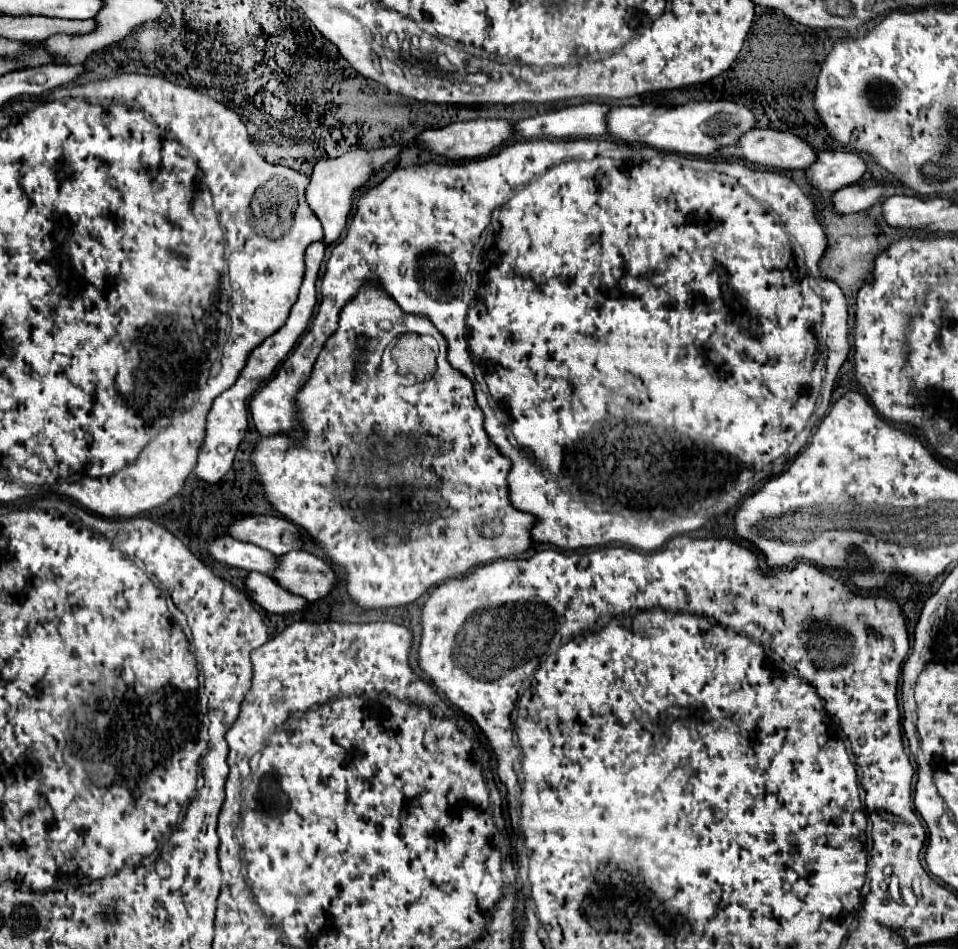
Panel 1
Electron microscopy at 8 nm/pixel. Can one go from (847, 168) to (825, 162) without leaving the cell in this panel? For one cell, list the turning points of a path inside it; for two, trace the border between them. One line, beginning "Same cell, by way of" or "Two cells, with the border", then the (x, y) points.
Same cell, by way of (839, 161)

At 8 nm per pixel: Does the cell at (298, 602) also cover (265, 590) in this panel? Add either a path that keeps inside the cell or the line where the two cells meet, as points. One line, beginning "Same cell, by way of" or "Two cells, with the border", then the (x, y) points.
Same cell, by way of (280, 606)

